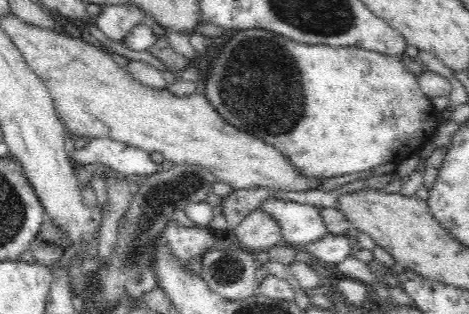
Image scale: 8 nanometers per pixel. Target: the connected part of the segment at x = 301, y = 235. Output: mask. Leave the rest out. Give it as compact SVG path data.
M273 196L269 199L265 199L265 201L261 201L259 207L255 210L263 210L266 215L273 217L273 220L277 221L278 227L281 229L283 242L288 245L293 245L294 247L307 245L307 243L317 241L317 239L321 239L323 235L328 234L320 211L313 205L301 204L290 200L286 201Z

